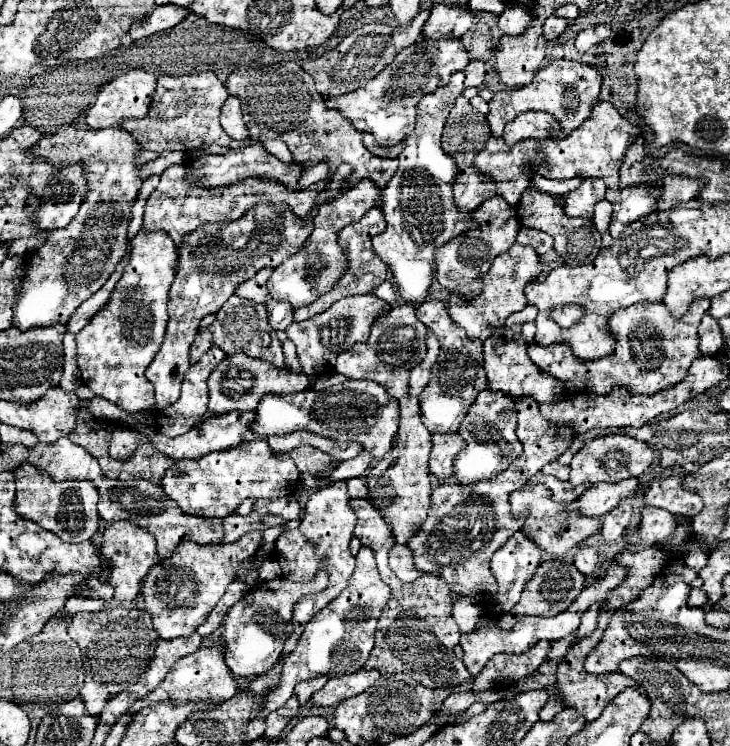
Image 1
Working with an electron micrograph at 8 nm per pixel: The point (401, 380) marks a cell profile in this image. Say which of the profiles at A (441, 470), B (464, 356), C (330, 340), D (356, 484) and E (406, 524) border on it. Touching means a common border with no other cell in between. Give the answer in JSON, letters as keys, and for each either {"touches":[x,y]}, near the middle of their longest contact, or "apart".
{"A":"apart","B":{"touches":[421,321]},"C":{"touches":[362,341]},"D":"apart","E":{"touches":[415,365]}}

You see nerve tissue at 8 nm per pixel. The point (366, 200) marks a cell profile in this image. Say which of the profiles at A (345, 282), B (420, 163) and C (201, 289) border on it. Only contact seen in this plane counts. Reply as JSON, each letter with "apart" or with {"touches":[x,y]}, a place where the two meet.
{"A":{"touches":[345,255]},"B":{"touches":[380,199]},"C":{"touches":[299,248]}}

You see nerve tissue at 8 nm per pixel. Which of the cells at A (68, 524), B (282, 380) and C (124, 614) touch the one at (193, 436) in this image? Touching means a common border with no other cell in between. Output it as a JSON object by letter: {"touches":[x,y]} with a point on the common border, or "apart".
{"A":"apart","B":{"touches":[232,411]},"C":"apart"}

